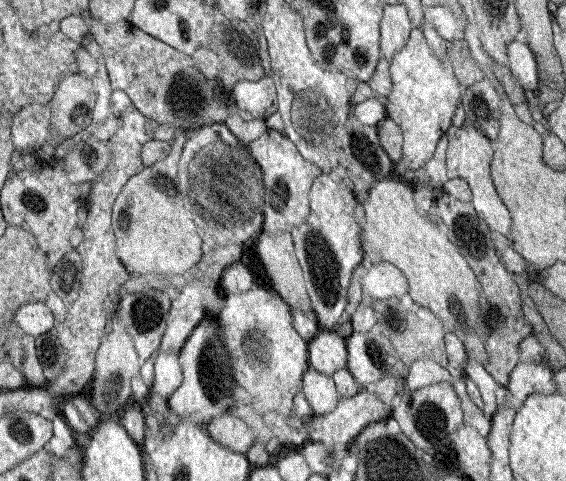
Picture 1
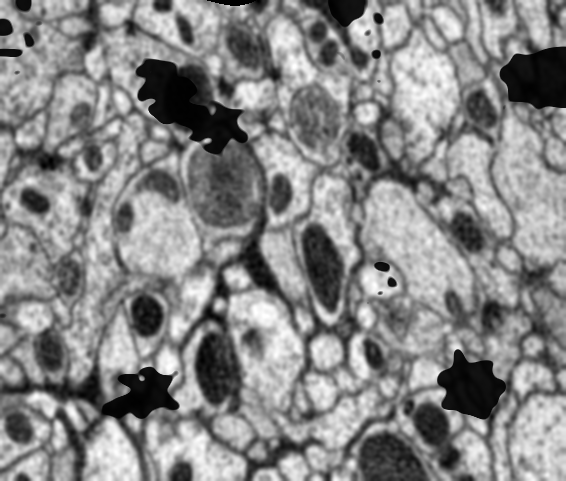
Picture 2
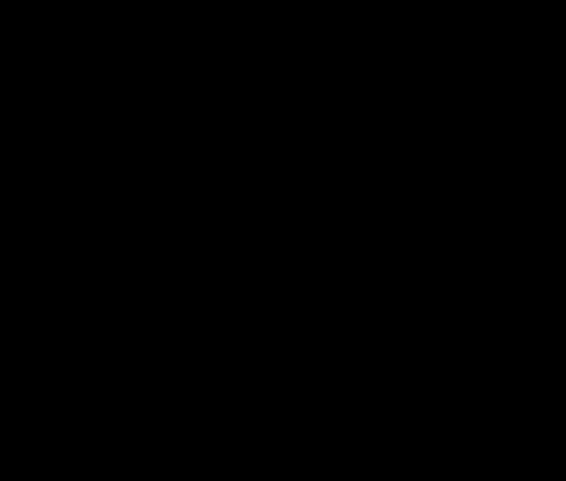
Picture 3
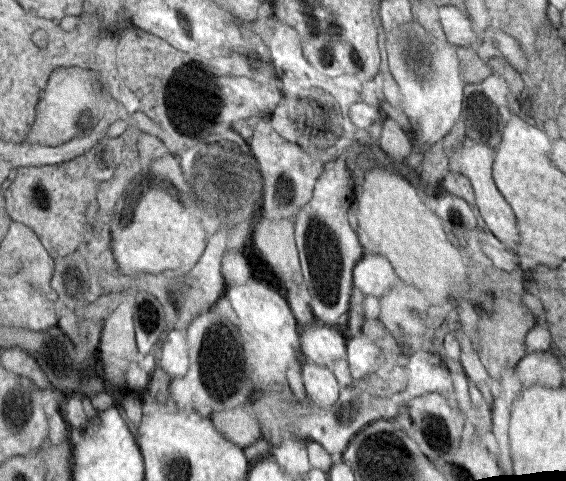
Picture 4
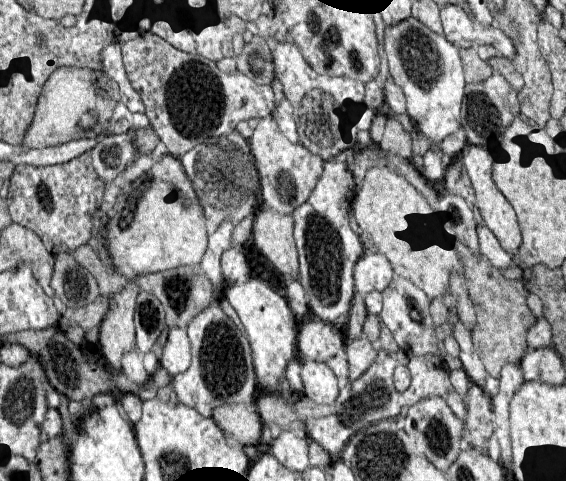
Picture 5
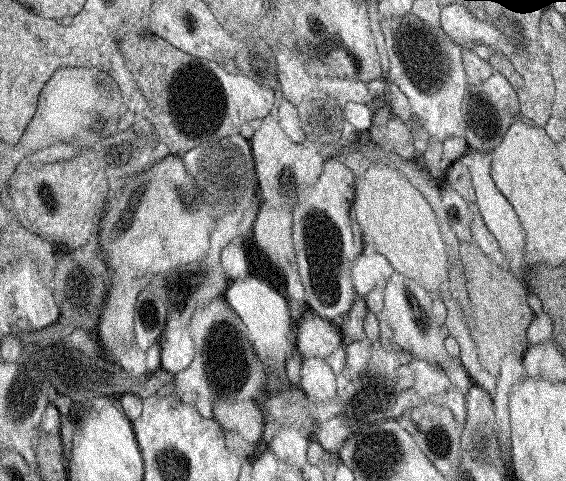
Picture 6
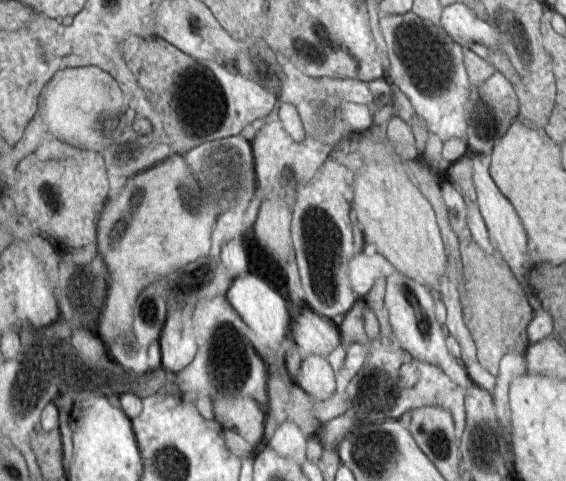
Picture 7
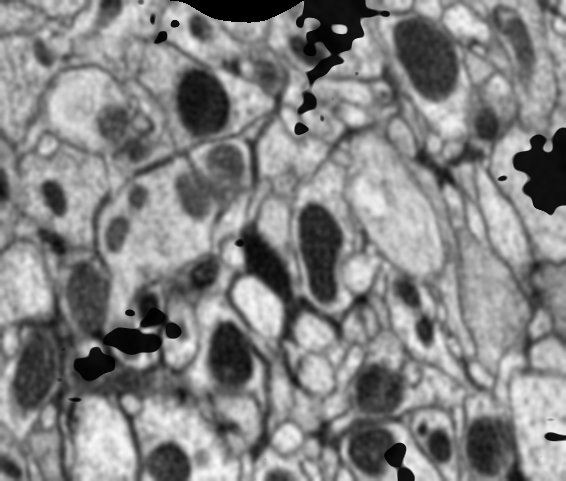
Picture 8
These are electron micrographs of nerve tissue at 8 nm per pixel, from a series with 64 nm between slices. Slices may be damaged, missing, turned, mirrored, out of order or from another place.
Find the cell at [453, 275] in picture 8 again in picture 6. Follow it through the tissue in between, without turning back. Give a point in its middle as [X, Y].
[456, 322]

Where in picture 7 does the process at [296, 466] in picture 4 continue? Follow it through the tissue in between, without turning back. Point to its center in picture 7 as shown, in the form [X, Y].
[288, 442]

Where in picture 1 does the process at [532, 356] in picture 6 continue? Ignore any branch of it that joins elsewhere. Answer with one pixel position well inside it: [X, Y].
[527, 379]

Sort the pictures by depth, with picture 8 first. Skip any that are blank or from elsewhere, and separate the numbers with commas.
8, 7, 6, 5, 4, 2, 1

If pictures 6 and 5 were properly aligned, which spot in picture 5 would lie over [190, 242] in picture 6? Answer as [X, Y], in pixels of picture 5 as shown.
[190, 242]

